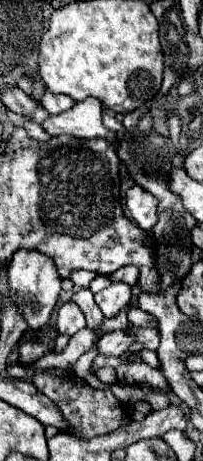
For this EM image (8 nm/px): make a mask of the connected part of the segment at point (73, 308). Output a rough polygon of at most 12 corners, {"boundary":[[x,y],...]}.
{"boundary":[[73,301],[57,311],[59,333],[71,337],[85,327]]}

